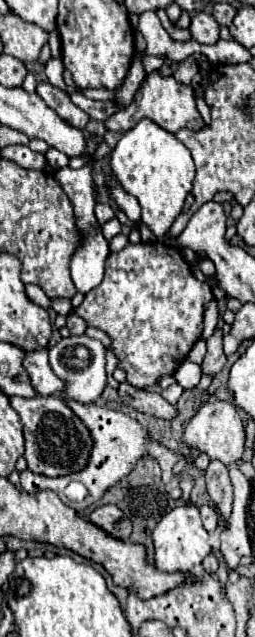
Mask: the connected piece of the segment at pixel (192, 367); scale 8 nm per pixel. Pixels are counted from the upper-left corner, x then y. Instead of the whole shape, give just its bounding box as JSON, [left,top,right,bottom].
[175,360,202,390]

